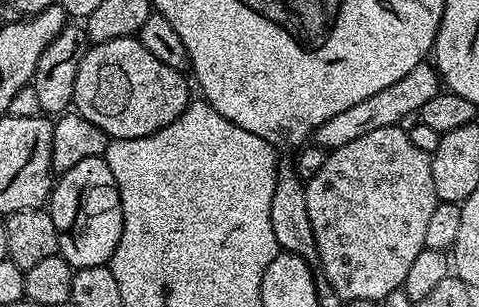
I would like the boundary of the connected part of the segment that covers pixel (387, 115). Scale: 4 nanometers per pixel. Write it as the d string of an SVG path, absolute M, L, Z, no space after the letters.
M429 62L416 65L412 73L400 77L400 81L395 81L393 85L388 85L388 89L380 89L380 93L367 97L365 101L359 101L357 105L350 106L336 113L336 117L324 121L314 131L313 142L319 147L325 147L327 152L340 149L340 145L348 145L348 141L356 141L356 137L364 137L364 133L373 133L376 129L399 126L405 115L413 116L432 97L436 97L440 90L440 80L438 78L437 67Z

